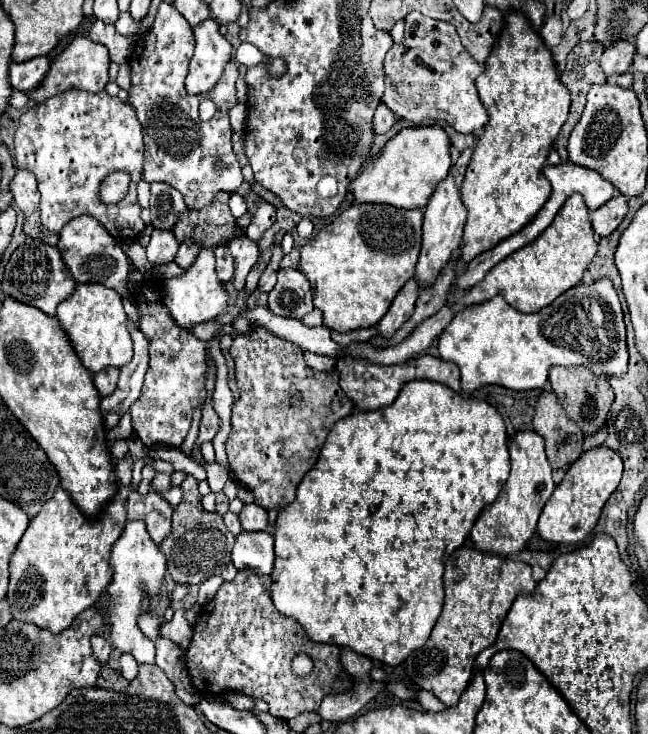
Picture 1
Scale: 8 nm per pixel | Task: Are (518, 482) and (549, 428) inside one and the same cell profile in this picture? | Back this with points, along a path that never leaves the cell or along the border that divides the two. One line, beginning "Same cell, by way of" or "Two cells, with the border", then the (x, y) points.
Two cells, with the border (531, 429), (542, 435), (545, 440), (546, 456), (551, 464), (552, 478), (556, 484)

